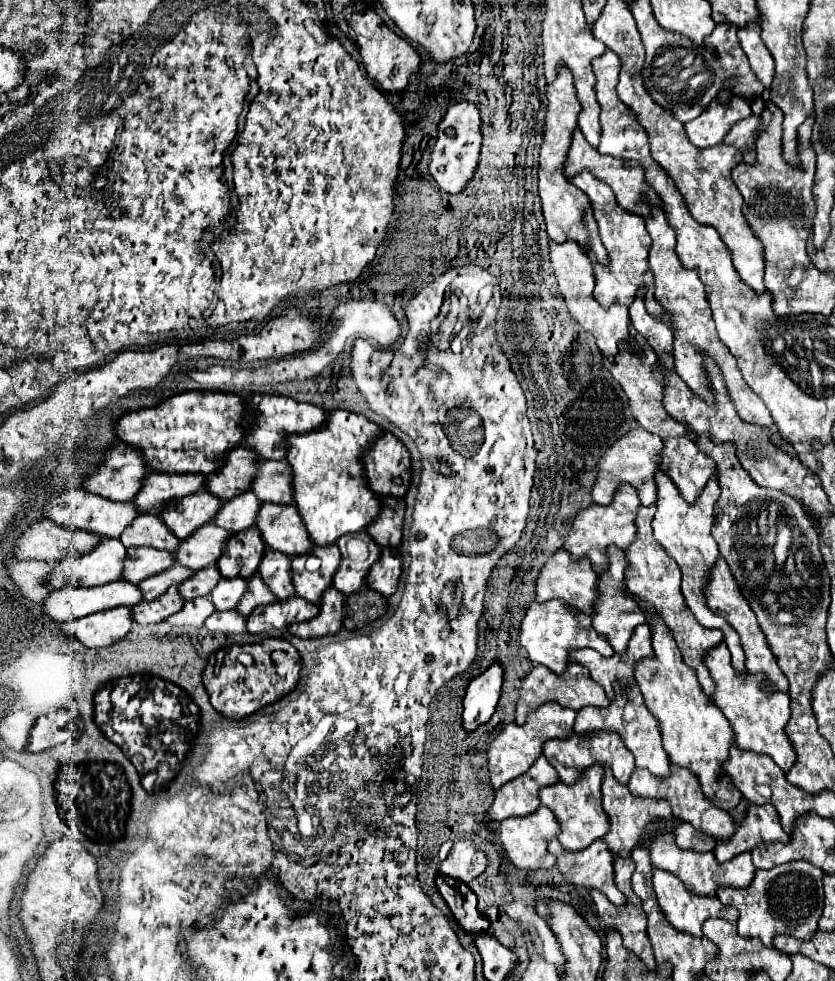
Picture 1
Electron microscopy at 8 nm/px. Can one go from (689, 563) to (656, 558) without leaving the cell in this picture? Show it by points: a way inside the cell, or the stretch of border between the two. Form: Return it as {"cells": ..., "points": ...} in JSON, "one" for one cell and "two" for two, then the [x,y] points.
{"cells":"two","points":[[655,505],[657,510],[651,523],[654,538],[680,567],[681,591],[684,595],[685,605],[688,606],[692,611],[693,617],[696,618]]}

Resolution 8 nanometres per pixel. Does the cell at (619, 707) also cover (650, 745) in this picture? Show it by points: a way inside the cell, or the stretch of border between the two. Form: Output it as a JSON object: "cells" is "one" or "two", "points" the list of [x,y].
{"cells":"one","points":[[619,726],[635,741]]}

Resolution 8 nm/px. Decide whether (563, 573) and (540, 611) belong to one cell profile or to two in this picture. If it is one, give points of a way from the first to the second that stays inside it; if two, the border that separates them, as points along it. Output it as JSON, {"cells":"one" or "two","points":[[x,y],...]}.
{"cells":"two","points":[[536,601],[547,602],[548,600],[562,599],[564,602],[575,606],[578,610],[593,616]]}

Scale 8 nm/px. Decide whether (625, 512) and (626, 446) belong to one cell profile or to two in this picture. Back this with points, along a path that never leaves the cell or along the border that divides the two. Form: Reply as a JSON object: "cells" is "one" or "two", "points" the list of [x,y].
{"cells":"two","points":[[595,503],[609,506],[614,501],[614,496],[620,489],[620,486],[622,484],[631,484],[638,490],[641,507]]}

